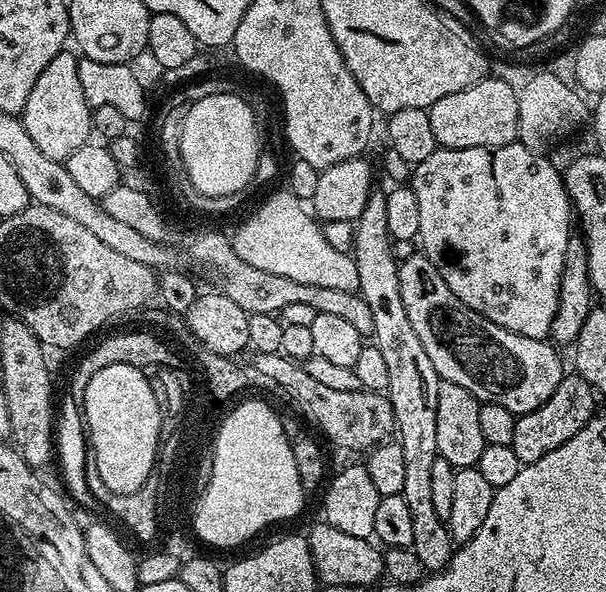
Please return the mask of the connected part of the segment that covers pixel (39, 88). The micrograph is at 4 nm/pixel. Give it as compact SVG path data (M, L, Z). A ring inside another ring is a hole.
M70 51L56 52L53 62L49 62L49 66L41 70L41 76L34 83L33 90L29 93L29 100L25 102L21 113L25 130L29 130L29 138L37 142L37 150L41 150L41 154L46 154L48 158L64 162L69 158L69 154L73 154L73 150L88 143L93 136L91 126L93 109L85 102L85 93L81 90L81 78L78 77L80 57L74 51L71 51L72 53Z

